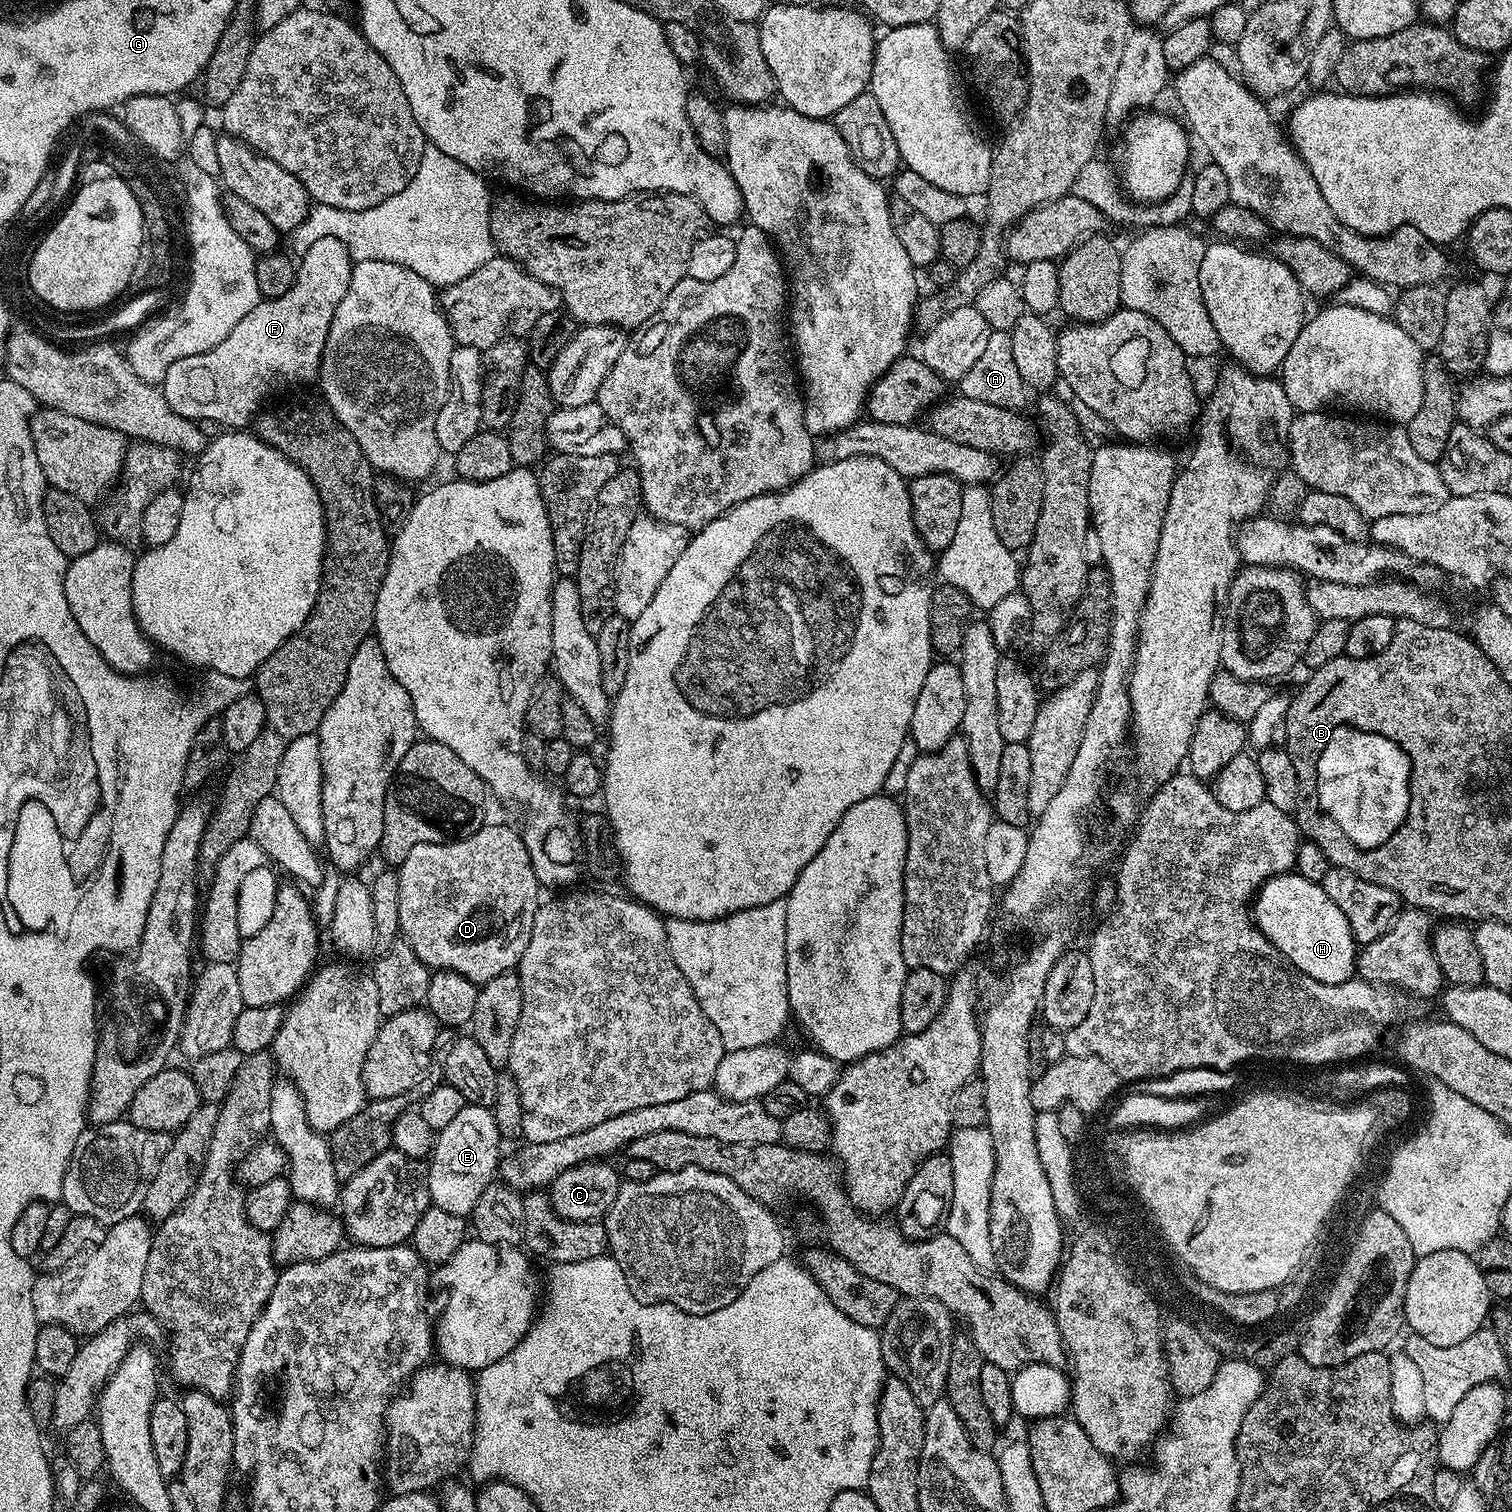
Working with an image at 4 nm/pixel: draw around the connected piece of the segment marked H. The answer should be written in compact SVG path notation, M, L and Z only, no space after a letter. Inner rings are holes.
M1299 874L1271 876L1254 897L1252 916L1263 935L1293 968L1302 970L1302 974L1310 974L1310 978L1318 978L1318 982L1327 984L1341 984L1357 975L1358 945L1350 930L1350 922L1346 922L1346 914L1342 914L1342 910L1334 906L1321 883L1308 881Z

